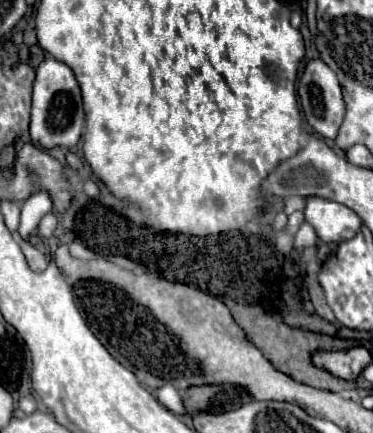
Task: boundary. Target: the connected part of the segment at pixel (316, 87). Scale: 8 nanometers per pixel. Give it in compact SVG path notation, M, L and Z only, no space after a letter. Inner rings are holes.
M311 59L307 63L303 75L297 81L297 93L299 93L307 123L315 129L315 133L319 133L327 139L333 139L337 135L337 129L339 129L343 115L345 115L345 103L343 103L341 87L339 87L335 73L321 59Z

